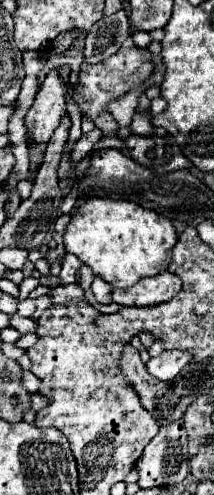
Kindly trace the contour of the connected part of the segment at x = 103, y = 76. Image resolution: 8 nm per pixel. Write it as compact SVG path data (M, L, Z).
M131 37L125 39L125 43L121 45L121 49L111 55L109 59L105 59L103 63L97 65L89 65L83 63L81 71L79 71L79 83L73 87L73 99L77 101L77 105L81 107L81 113L95 119L97 115L101 115L105 111L105 105L113 99L119 99L121 95L125 95L131 87L141 85L149 75L153 73L153 55L147 49L139 49Z

